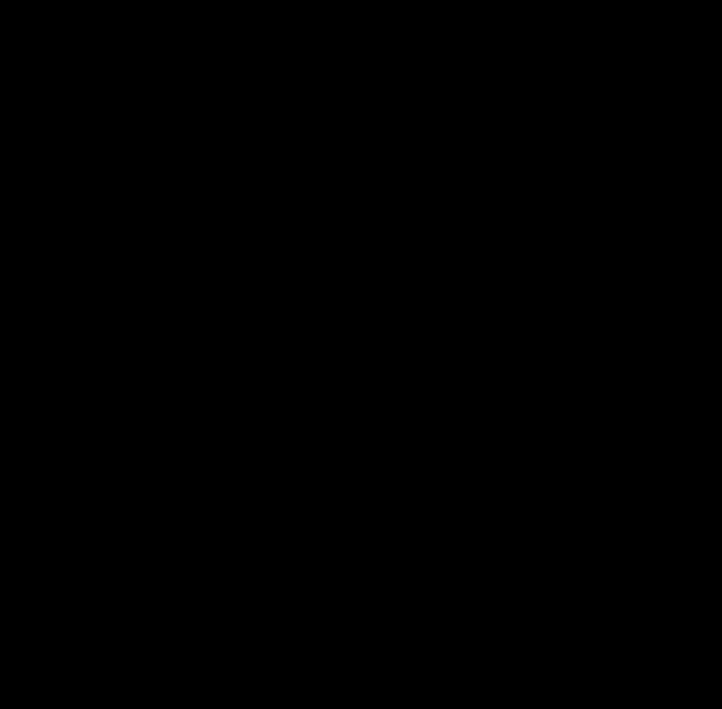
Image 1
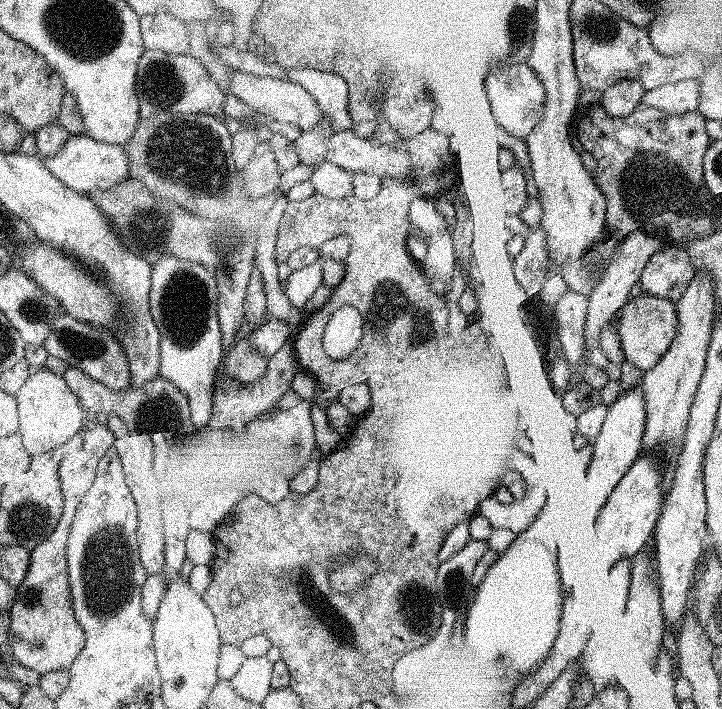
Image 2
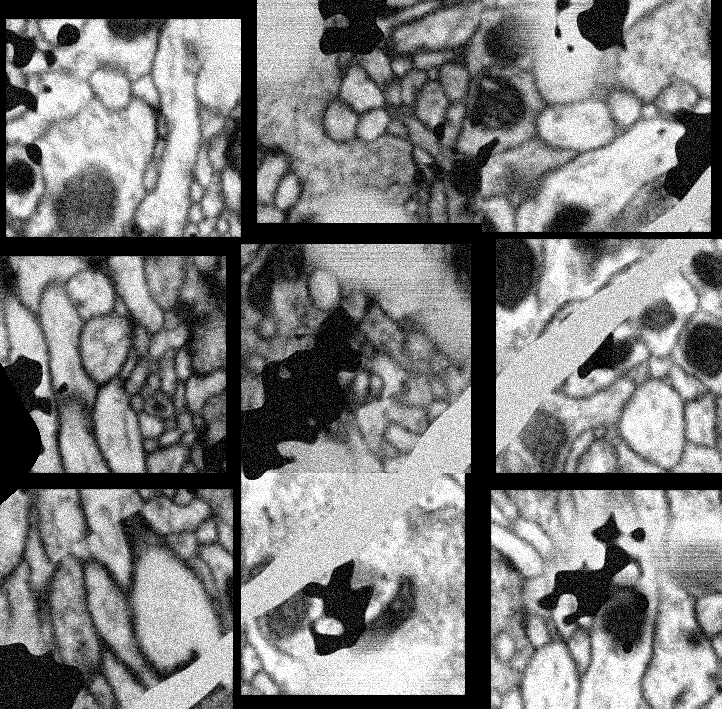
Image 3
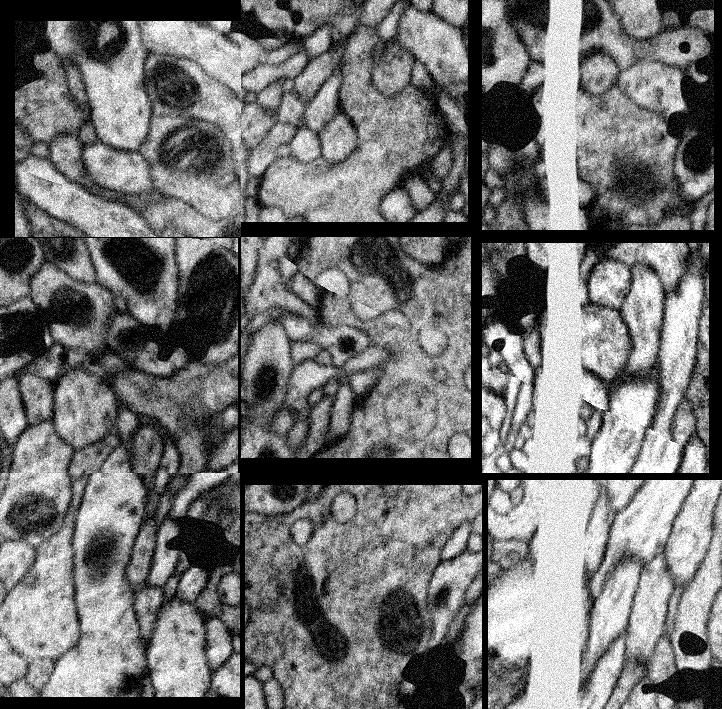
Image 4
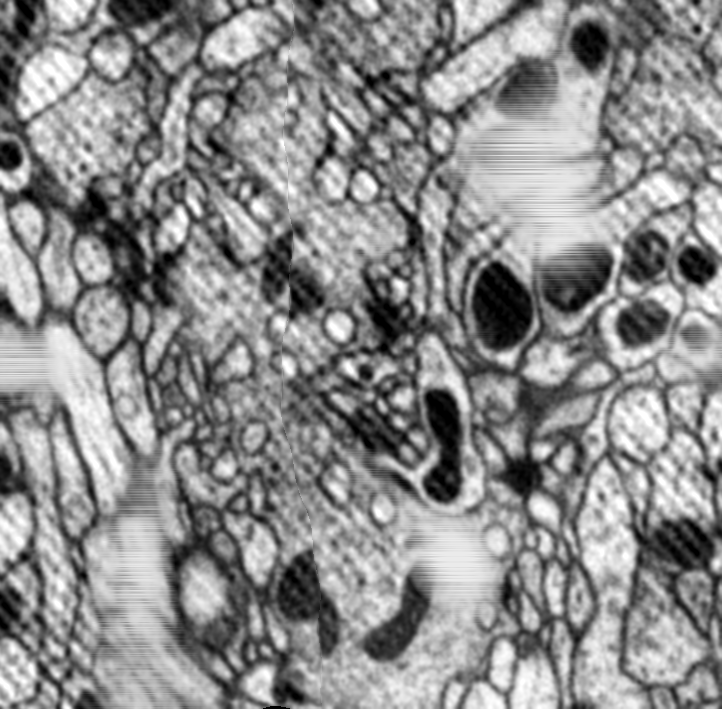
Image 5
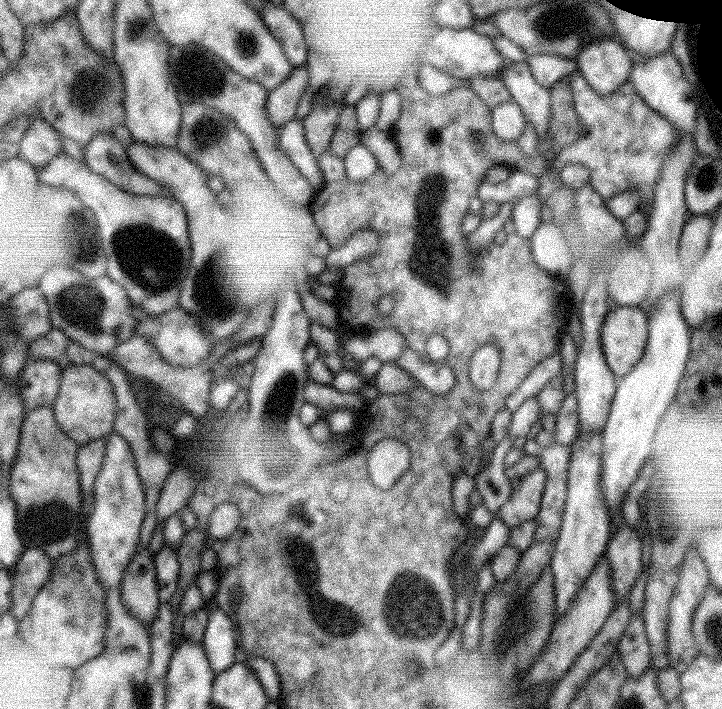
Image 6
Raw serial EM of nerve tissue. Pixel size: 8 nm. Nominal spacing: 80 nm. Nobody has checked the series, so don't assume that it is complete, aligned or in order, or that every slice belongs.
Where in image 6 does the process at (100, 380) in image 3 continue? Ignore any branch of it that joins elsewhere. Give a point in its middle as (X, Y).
(625, 331)

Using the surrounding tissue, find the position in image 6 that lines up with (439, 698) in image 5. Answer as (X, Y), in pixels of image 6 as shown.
(283, 678)

